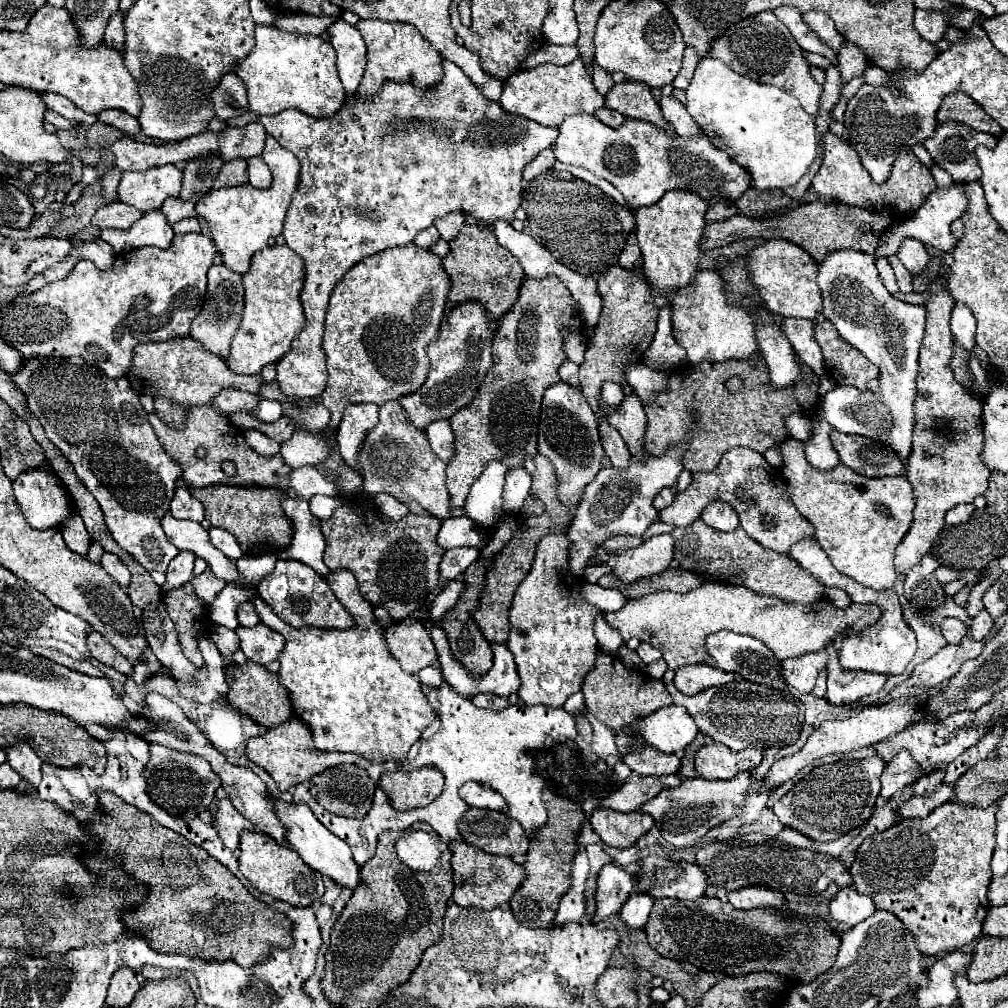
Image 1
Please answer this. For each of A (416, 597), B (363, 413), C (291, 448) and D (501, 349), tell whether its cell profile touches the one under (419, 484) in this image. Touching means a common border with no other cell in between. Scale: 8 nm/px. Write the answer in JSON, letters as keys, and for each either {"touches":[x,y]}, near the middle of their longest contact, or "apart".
{"A":{"touches":[434,516]},"B":{"touches":[364,440]},"C":"apart","D":{"touches":[446,487]}}

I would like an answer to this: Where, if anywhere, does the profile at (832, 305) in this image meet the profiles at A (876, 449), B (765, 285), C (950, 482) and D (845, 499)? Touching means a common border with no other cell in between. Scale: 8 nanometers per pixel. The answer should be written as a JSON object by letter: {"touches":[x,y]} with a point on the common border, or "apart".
{"A":{"touches":[865,437]},"B":{"touches":[820,288]},"C":{"touches":[916,383]},"D":{"touches":[807,459]}}

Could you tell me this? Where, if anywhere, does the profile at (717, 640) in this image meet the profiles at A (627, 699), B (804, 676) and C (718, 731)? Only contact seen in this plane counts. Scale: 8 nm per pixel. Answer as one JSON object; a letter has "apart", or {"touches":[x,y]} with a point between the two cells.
{"A":"apart","B":{"touches":[782,672]},"C":{"touches":[759,683]}}

